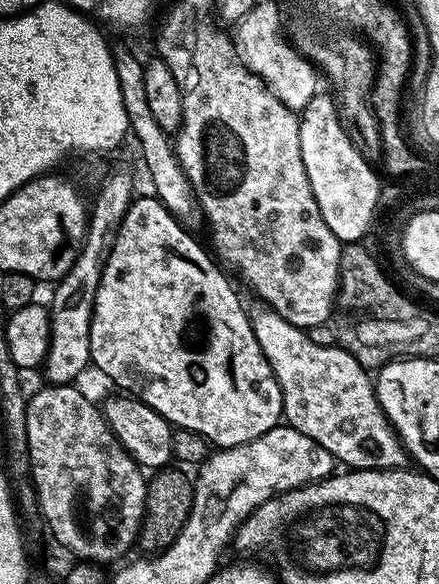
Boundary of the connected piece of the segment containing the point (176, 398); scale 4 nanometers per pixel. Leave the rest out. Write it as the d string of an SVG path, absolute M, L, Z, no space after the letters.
M153 196L139 198L131 203L125 214L124 222L117 234L117 242L106 260L101 282L98 284L97 299L94 300L94 312L90 324L90 356L91 365L97 366L112 382L117 382L124 392L131 392L150 408L158 411L173 427L198 432L213 447L241 446L266 432L270 428L281 425L283 410L283 392L280 391L278 379L273 377L270 364L255 339L251 324L248 322L245 303L236 295L228 278L212 263L213 255L203 250L190 235L184 231L182 222L171 214L160 199Z

